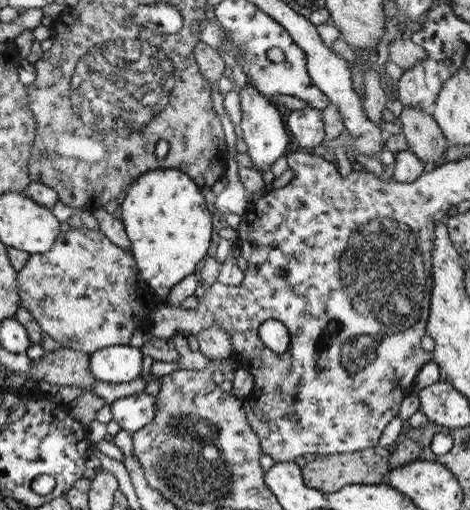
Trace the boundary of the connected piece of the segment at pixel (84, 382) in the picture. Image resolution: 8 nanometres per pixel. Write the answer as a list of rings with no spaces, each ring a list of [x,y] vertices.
[[[59,346],[59,350],[52,353],[46,353],[44,357],[39,360],[30,360],[30,368],[27,372],[27,376],[36,380],[49,382],[50,384],[56,384],[60,387],[63,386],[78,386],[78,388],[86,388],[90,390],[94,386],[96,379],[94,375],[90,373],[88,369],[88,354],[83,354],[70,348]]]

